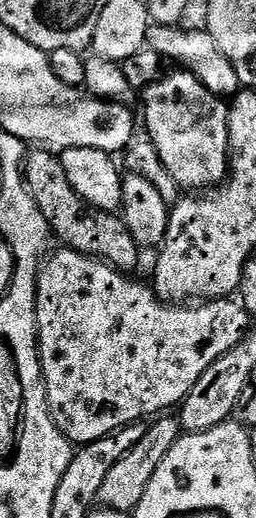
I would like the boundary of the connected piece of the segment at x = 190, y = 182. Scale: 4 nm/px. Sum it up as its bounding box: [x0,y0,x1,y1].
[142,71,230,191]

